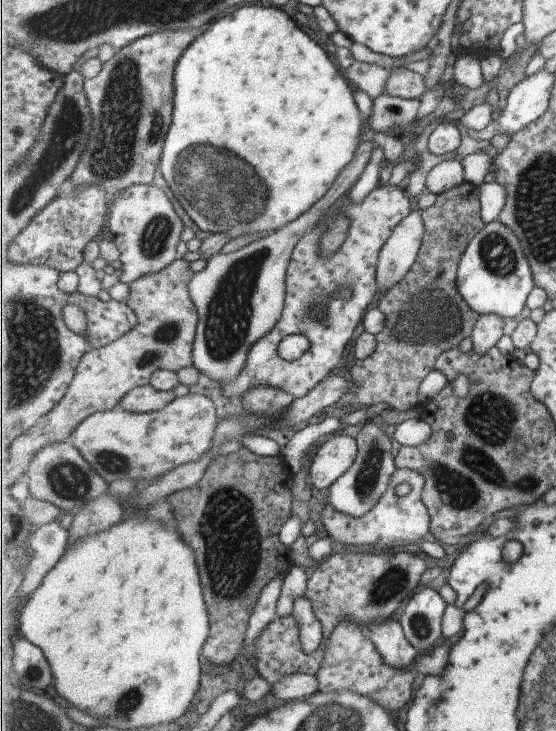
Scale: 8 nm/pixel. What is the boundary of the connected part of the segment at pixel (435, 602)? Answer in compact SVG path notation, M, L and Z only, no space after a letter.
M423 587L415 593L413 598L408 599L407 606L404 607L403 614L400 616L400 622L403 625L407 638L419 653L430 652L435 648L441 632L441 624L443 624L443 614L445 614L447 602L441 598L441 594L435 588Z

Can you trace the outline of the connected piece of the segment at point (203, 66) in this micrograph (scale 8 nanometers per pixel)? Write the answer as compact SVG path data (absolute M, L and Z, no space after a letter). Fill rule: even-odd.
M241 5L232 13L218 18L204 28L202 36L193 42L178 60L174 72L174 116L164 146L160 172L164 180L169 182L172 192L177 194L175 197L184 205L188 216L204 231L230 232L234 238L243 238L243 234L270 235L273 230L279 230L280 227L296 221L321 201L330 192L330 188L346 166L357 157L363 118L353 98L353 90L347 84L347 80L339 74L337 66L333 64L325 48L315 40L315 37L309 36L309 32L303 32L304 28L301 19L293 19L285 10L275 5Z

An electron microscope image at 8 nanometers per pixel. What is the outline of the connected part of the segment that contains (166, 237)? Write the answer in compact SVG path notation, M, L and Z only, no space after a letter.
M133 185L129 189L121 191L110 206L107 227L113 234L113 240L117 243L121 251L122 275L119 277L121 282L130 285L132 282L138 281L141 277L161 272L175 259L179 258L177 246L181 242L183 220L175 212L175 206L171 204L169 196L156 185Z

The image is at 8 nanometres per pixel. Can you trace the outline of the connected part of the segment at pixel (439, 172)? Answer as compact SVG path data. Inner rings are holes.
M450 159L435 165L427 173L425 187L438 196L465 181L465 169L462 161Z

